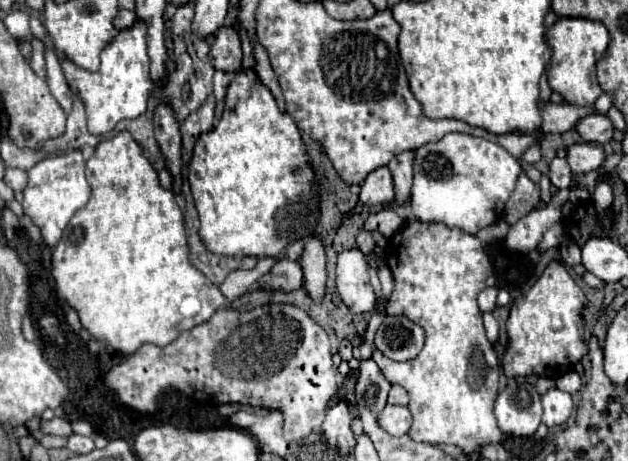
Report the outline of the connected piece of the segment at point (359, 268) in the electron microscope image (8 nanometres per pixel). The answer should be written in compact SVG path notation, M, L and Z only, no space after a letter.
M357 247L341 251L337 257L337 291L353 313L373 311L375 293L369 283L365 255Z

